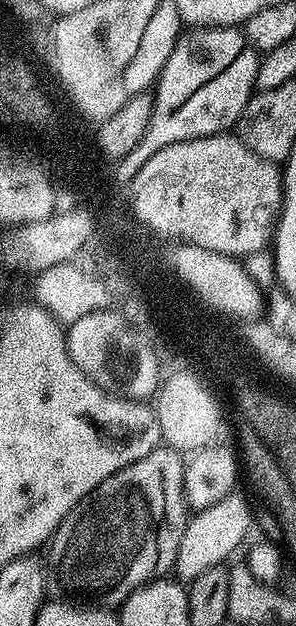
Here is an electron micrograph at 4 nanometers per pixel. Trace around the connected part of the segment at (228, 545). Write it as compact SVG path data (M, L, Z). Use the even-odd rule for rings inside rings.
M240 493L223 497L207 509L190 514L189 523L183 529L183 541L179 541L177 556L173 562L176 578L188 581L199 577L207 569L228 564L229 554L246 542L245 534L249 531L249 503ZM178 575L178 576L177 576Z

